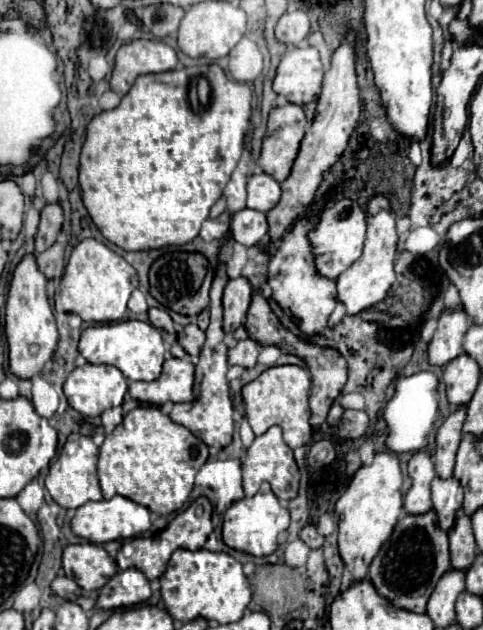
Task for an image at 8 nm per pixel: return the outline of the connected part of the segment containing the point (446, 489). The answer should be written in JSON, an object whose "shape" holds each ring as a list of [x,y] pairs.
{"shape":[[[436,477],[432,481],[432,503],[434,511],[438,513],[438,525],[444,531],[448,531],[454,525],[454,513],[462,507],[462,499],[464,489],[454,477],[450,479]]]}

